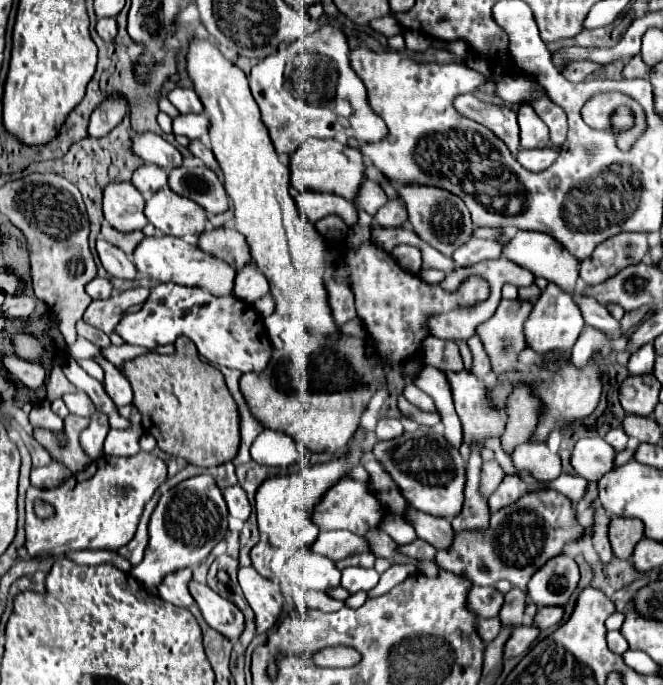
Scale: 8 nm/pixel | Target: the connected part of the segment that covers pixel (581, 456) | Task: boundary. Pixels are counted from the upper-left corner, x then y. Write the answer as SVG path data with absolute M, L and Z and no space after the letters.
M589 437L575 443L571 453L571 465L577 475L589 481L599 481L605 473L611 471L613 457L615 449L611 445L607 445L601 437Z

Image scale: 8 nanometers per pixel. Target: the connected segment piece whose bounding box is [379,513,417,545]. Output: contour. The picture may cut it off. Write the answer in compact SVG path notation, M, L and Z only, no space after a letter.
M387 513L383 517L383 523L379 525L379 529L383 529L387 535L391 535L391 539L397 545L409 545L417 539L417 533L415 533L413 525L405 519L395 519L393 521L393 513Z

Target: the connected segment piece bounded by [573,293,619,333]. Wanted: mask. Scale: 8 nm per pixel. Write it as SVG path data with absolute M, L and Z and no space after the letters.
M579 293L579 295L573 295L573 301L579 305L581 315L587 325L591 325L603 333L619 331L619 321L613 319L609 315L609 311L605 309L605 305L599 305L599 301L595 301L595 297L583 297L583 293Z

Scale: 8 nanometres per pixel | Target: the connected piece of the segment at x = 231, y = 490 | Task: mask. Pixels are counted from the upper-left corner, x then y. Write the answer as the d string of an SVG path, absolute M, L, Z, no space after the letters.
M231 485L223 491L223 497L227 501L227 507L229 507L229 513L241 521L245 521L251 513L251 505L249 505L249 499L247 495L243 493L241 485Z

